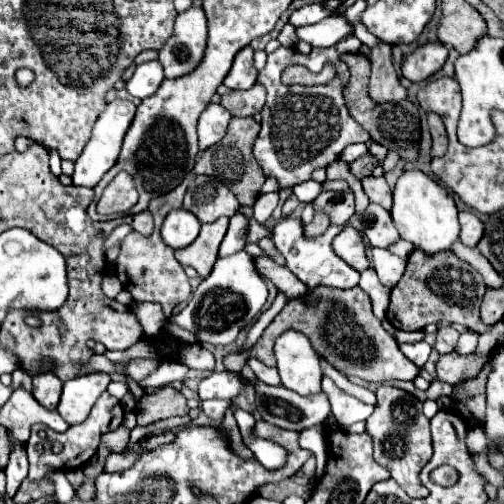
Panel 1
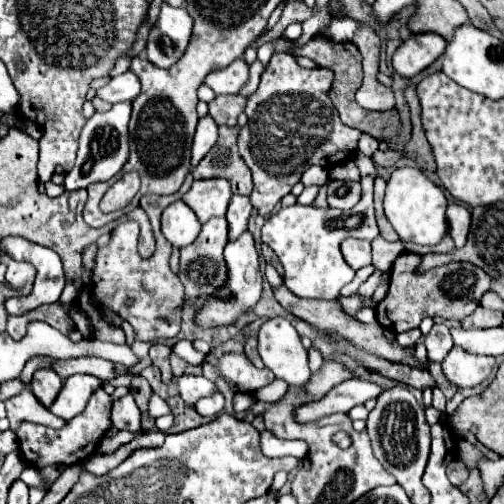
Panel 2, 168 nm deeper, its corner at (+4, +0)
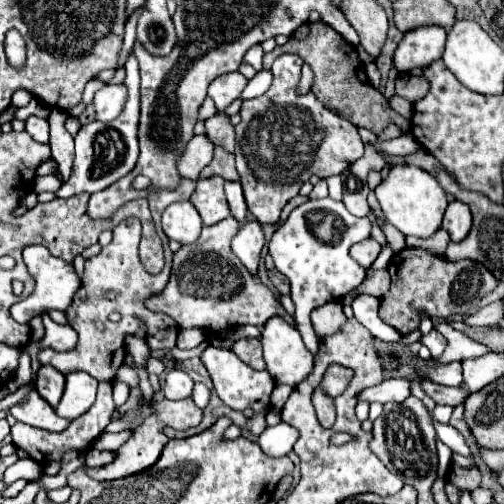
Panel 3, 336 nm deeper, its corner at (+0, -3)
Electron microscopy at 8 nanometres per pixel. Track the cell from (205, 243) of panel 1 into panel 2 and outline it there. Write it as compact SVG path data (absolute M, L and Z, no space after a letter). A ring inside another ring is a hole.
M214 217L208 223L202 225L200 235L194 243L180 249L180 279L186 287L186 299L192 299L196 295L210 295L214 289L222 287L222 281L226 281L226 265L224 265L224 245L228 241L228 223L224 217Z

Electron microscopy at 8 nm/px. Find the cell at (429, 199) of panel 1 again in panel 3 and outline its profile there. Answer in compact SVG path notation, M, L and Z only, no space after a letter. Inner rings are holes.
M394 164L386 180L376 188L376 198L392 226L396 226L404 236L418 238L428 238L440 228L444 210L448 206L446 192L438 184L438 180L432 174L426 174L426 170L410 164Z

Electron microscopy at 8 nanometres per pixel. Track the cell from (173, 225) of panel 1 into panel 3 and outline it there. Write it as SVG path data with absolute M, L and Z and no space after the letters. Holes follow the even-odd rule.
M176 202L172 206L168 206L162 214L162 230L170 240L178 240L180 244L190 244L194 240L198 240L200 230L202 230L202 220L198 210L192 206L192 202Z

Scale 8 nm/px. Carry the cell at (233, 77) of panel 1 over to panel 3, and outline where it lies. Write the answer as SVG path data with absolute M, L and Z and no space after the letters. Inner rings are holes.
M232 72L232 74L226 74L226 76L218 76L210 84L208 96L214 100L216 110L222 112L226 106L230 106L240 96L240 92L244 90L246 84L248 84L248 80L240 72Z

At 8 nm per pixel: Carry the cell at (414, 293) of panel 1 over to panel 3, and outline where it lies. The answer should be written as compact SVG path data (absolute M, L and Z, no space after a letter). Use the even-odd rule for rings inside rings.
M404 248L396 252L388 264L392 276L390 290L380 298L378 316L400 334L408 334L420 324L420 310L426 310L430 318L450 318L454 314L466 314L496 288L494 274L474 260L450 262L444 256L434 256L420 248Z

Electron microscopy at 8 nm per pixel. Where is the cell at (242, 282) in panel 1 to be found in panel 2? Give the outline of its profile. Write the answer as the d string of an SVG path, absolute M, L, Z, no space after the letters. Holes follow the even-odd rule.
M248 231L242 237L238 237L238 241L232 241L226 245L224 259L228 267L226 283L216 293L212 293L204 301L204 305L198 307L194 313L194 323L202 329L216 329L216 327L236 323L246 311L250 311L260 301L260 295L262 295L262 275L258 269L258 253L254 249L254 239Z

